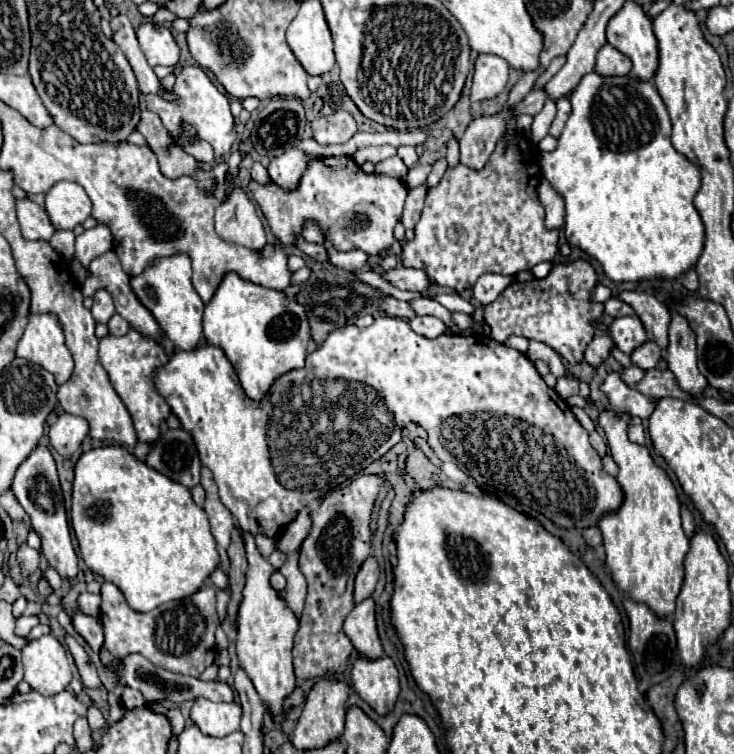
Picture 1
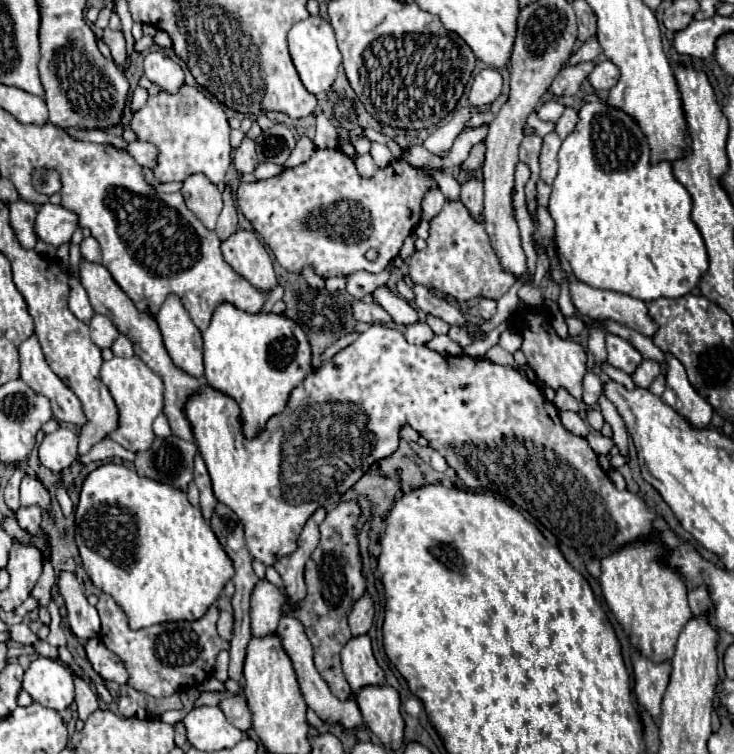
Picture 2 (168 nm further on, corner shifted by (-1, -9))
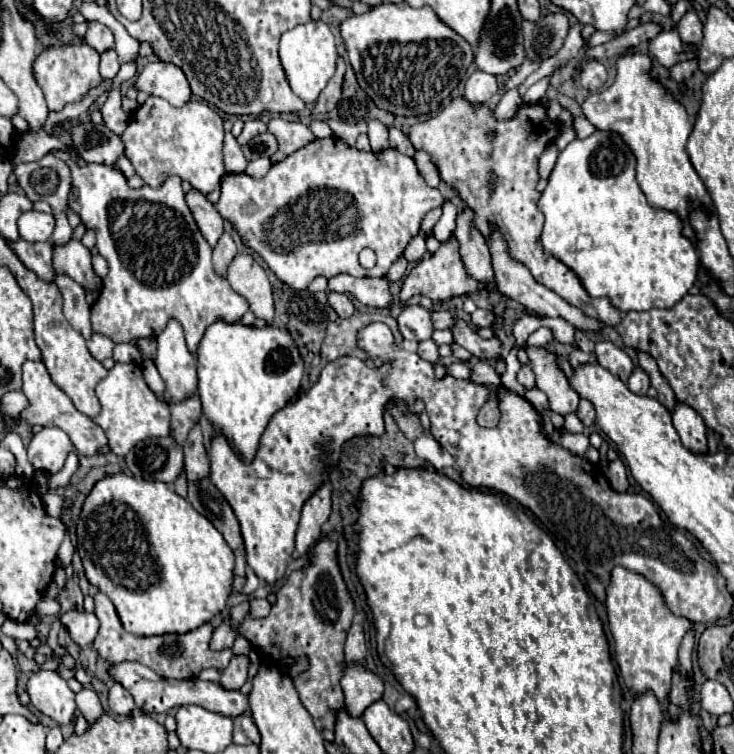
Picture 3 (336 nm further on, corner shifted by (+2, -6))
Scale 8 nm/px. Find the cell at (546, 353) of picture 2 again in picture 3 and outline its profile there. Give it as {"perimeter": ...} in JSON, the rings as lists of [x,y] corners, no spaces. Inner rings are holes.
{"perimeter":[[[527,346],[529,366],[535,374],[535,384],[549,398],[549,408],[565,416],[577,410],[579,394],[571,388],[569,376],[561,368],[561,358],[547,348]]]}

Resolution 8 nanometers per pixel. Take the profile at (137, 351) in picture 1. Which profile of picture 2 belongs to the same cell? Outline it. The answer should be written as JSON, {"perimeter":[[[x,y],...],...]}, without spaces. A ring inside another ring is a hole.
{"perimeter":[[[136,355],[130,359],[114,357],[110,361],[104,361],[100,379],[108,387],[110,395],[116,401],[116,407],[118,407],[118,427],[108,437],[114,439],[116,443],[120,443],[128,451],[134,451],[134,453],[146,451],[150,447],[150,443],[154,441],[152,423],[164,407],[162,379],[158,379],[158,375],[154,375],[154,371],[150,371],[150,367],[146,367],[146,363]]]}

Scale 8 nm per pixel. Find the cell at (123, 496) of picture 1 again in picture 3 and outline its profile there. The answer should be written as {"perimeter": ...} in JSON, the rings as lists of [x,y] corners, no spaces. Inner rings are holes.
{"perimeter":[[[123,472],[95,482],[77,522],[77,550],[87,580],[109,596],[121,624],[137,636],[189,632],[225,610],[233,582],[233,552],[217,528],[163,482],[139,480]]]}

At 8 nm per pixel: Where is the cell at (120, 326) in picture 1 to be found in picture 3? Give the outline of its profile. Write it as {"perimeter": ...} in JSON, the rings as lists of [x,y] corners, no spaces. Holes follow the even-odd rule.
{"perimeter":[[[115,344],[113,360],[115,362],[135,362],[135,364],[141,364],[141,354],[139,354],[139,350],[133,344]]]}

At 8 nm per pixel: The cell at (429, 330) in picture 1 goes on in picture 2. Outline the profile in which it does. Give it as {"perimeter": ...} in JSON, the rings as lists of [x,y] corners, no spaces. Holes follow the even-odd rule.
{"perimeter":[[[418,321],[418,323],[406,327],[404,337],[406,337],[406,341],[412,343],[412,345],[426,345],[426,343],[434,337],[434,333],[432,333],[432,329],[428,327],[426,321]]]}

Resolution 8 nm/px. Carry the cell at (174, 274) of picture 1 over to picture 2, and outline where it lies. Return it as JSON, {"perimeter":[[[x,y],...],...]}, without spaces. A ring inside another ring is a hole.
{"perimeter":[[[168,295],[156,315],[156,323],[162,331],[164,347],[172,363],[192,377],[202,377],[202,335],[176,295]]]}

